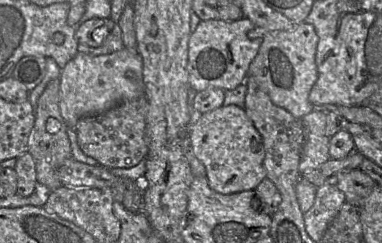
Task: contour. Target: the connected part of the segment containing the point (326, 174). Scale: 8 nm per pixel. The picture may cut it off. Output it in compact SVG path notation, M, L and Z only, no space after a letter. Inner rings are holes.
M356 148L341 159L329 159L316 169L302 174L306 179L316 187L323 185L336 185L340 174L347 173L354 169L360 169L360 165L365 156Z

